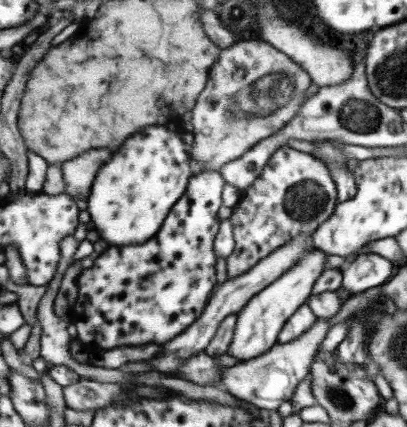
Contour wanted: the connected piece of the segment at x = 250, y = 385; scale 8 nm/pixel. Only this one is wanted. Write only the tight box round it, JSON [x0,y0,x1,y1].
[219,317,329,411]

